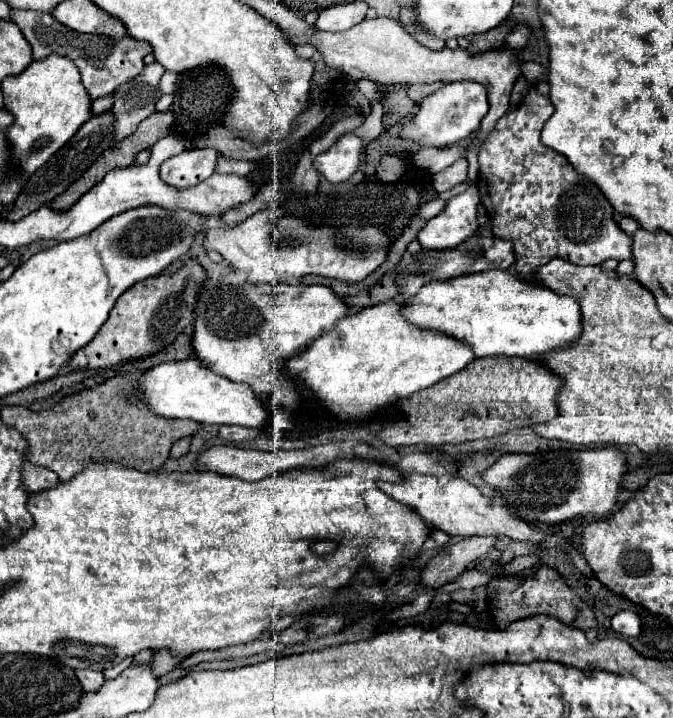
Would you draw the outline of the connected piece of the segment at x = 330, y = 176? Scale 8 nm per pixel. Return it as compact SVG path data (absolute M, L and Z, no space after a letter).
M343 134L327 152L319 154L313 164L331 184L351 178L361 160L361 140L355 134Z

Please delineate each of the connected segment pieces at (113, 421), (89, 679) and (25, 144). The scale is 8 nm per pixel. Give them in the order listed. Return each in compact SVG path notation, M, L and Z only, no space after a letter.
M139 372L109 378L91 390L63 398L51 410L31 412L25 406L5 406L1 420L17 428L29 440L27 458L39 466L51 468L61 482L69 482L77 476L89 460L119 462L139 472L155 472L169 458L171 444L183 436L197 434L199 424L191 424L191 420L159 420L151 416L151 412L127 404L127 384L131 384L135 376L139 376Z
M85 668L85 670L75 670L75 676L79 678L81 686L85 692L95 692L95 688L99 688L103 684L103 674L101 672L95 672L91 668Z
M51 54L45 60L31 62L31 66L15 76L3 80L5 108L13 112L15 122L7 130L7 138L13 146L11 168L13 174L29 178L37 168L41 168L73 134L87 122L91 112L91 96L81 84L79 68L67 56Z

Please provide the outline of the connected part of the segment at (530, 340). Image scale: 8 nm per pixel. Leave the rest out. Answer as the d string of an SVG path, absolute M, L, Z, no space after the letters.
M487 270L445 282L431 282L401 306L403 316L411 324L423 330L443 332L467 344L477 358L503 354L535 360L549 350L567 348L581 332L581 312L575 298L523 282L507 270Z

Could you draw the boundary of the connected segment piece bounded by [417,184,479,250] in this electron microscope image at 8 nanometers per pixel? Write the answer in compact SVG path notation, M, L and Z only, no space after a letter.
M471 184L467 192L451 198L445 210L421 228L417 240L425 250L451 250L463 244L475 236L479 228L477 206L479 190L475 184Z

